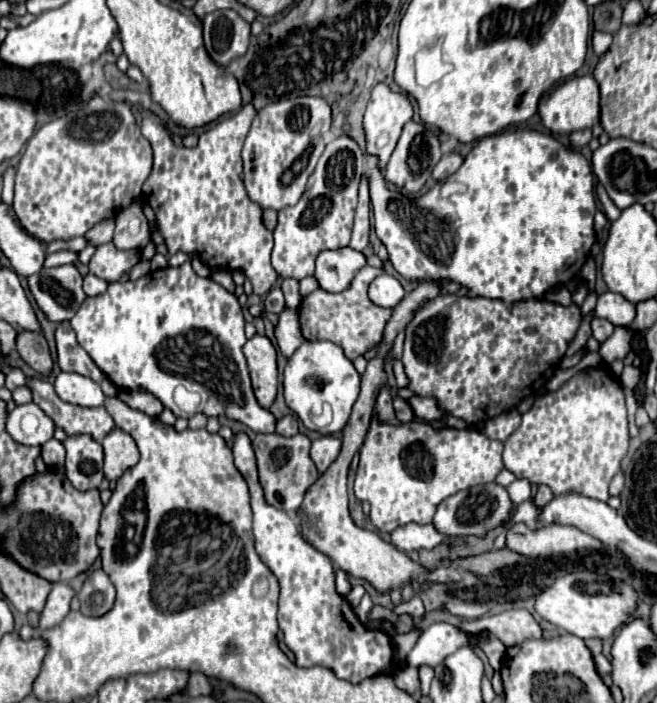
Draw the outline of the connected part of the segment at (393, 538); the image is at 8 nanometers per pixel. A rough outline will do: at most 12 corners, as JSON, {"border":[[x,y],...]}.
{"border":[[406,523],[390,533],[404,553],[434,549],[448,537],[434,525]]}

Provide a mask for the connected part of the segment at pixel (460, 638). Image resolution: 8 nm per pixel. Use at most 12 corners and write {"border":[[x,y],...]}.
{"border":[[434,623],[418,637],[408,665],[436,667],[466,643],[454,625]]}

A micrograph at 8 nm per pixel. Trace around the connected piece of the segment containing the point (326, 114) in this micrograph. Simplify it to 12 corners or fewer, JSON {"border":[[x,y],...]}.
{"border":[[322,97],[260,109],[242,149],[262,209],[298,203],[324,151]]}

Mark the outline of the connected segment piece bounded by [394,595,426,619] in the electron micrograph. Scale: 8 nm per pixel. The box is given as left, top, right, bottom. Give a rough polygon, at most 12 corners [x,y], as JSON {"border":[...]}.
{"border":[[414,595],[408,603],[396,607],[396,615],[410,615],[412,619],[424,617],[424,605]]}

